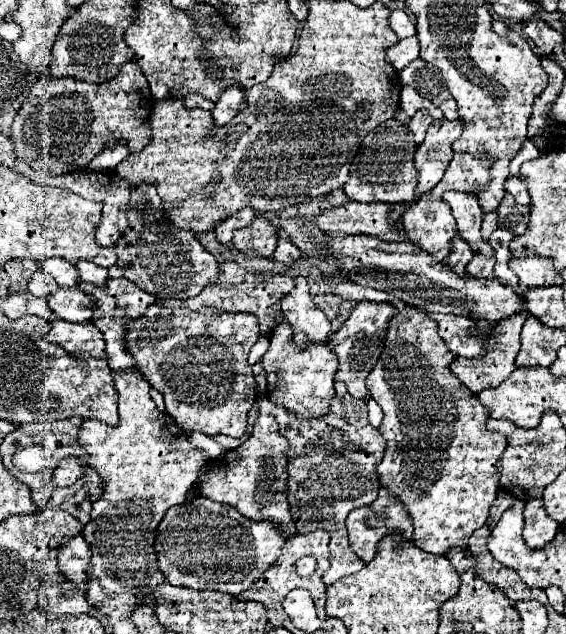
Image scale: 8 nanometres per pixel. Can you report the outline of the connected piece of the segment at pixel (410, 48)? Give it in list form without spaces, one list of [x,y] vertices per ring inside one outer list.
[[[417,35],[397,41],[397,43],[395,43],[393,47],[389,47],[389,51],[385,53],[385,59],[387,59],[397,71],[401,71],[407,63],[411,63],[411,61],[417,59],[417,57],[419,57],[419,39],[417,39]]]

